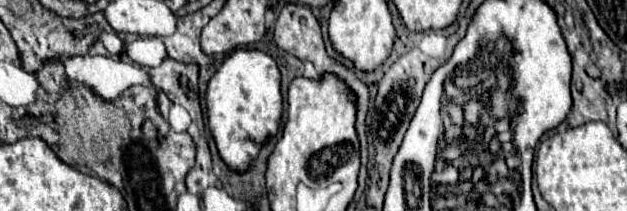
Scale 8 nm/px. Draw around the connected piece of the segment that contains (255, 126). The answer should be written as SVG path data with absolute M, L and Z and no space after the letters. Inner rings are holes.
M235 49L207 83L207 117L221 159L235 171L243 171L257 157L261 143L277 135L283 99L277 63L257 49Z

